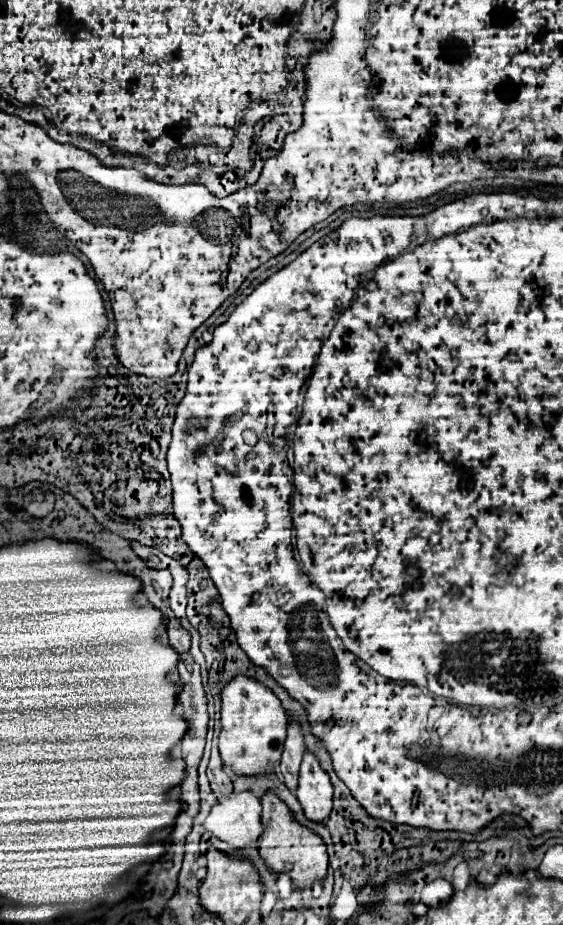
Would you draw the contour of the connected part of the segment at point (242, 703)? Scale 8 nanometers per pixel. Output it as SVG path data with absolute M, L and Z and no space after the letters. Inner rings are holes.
M236 675L220 691L220 701L220 755L224 765L228 765L236 775L258 775L276 771L286 739L288 715L274 691L248 675Z

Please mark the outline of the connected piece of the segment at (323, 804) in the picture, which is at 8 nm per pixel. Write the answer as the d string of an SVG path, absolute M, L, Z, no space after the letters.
M306 751L300 765L296 797L308 819L324 821L332 809L332 783L312 751Z

